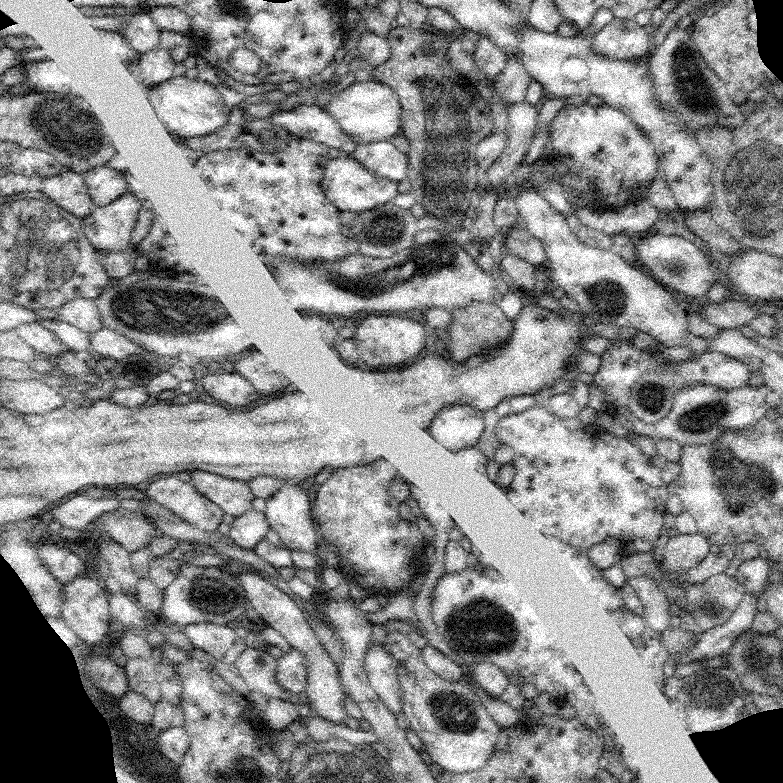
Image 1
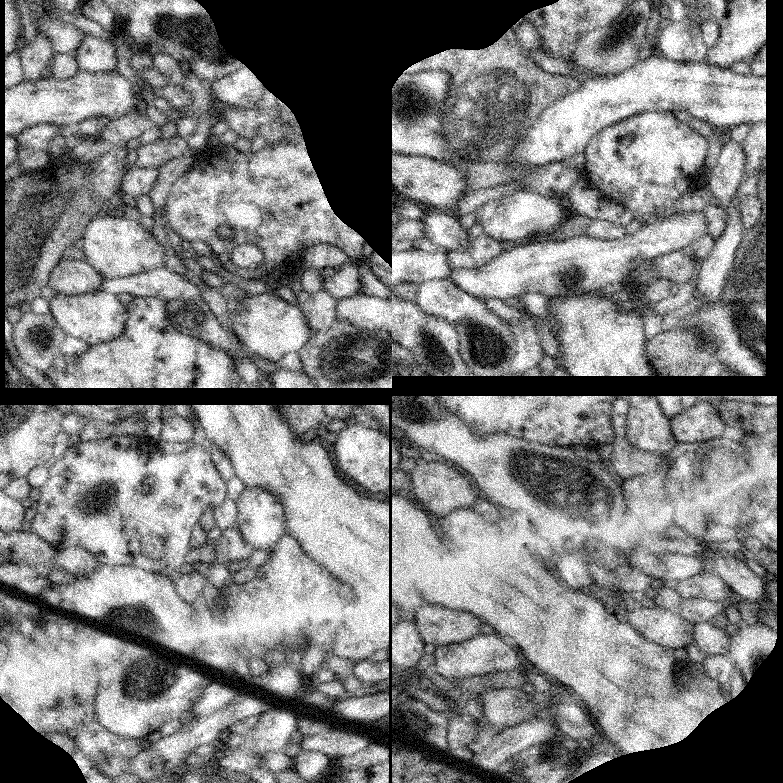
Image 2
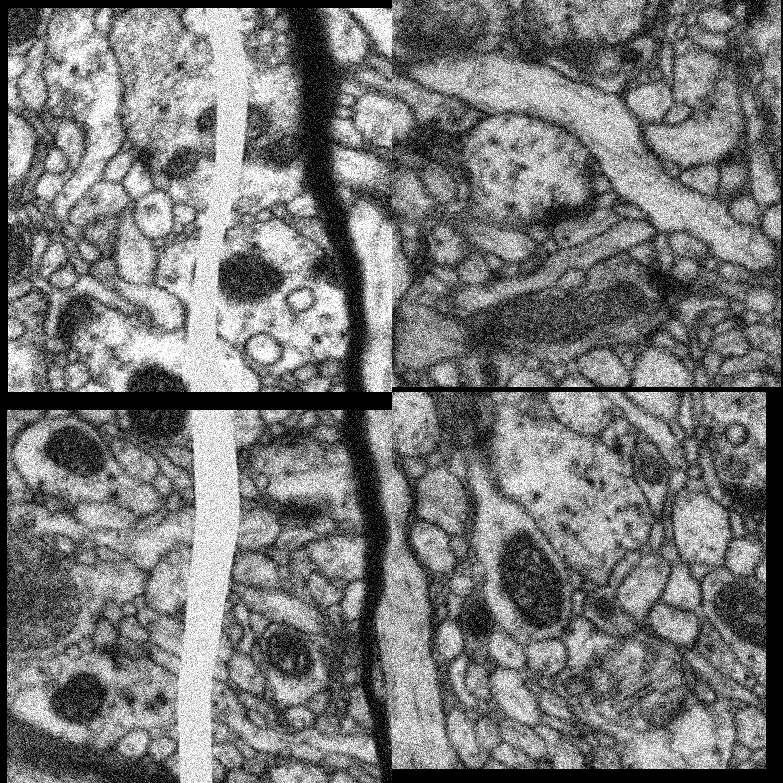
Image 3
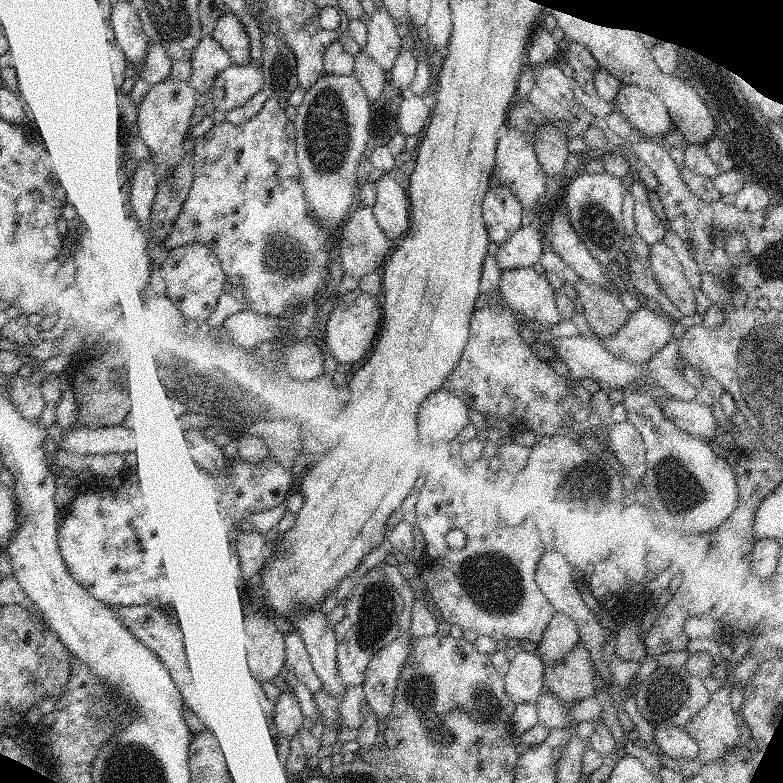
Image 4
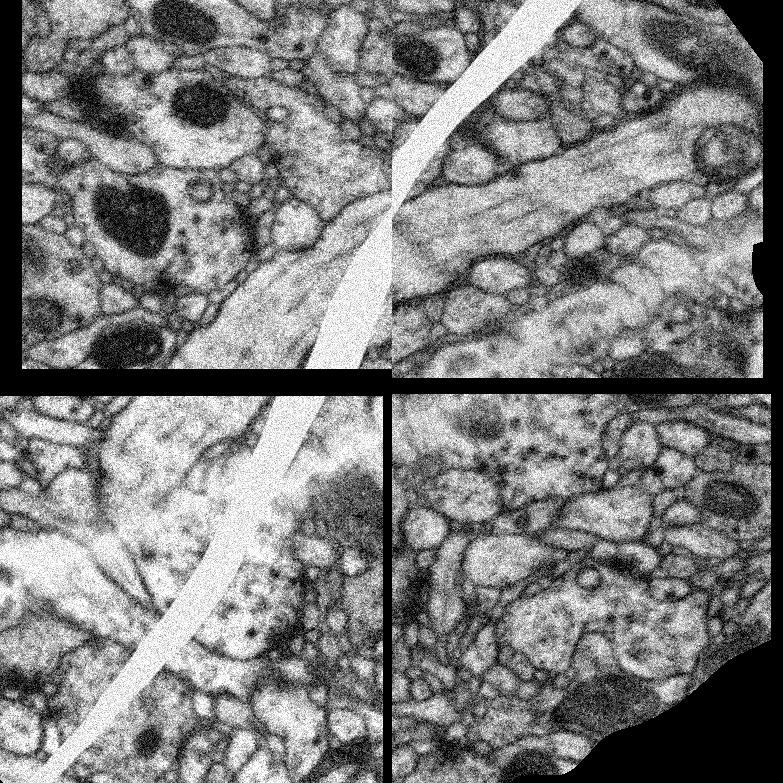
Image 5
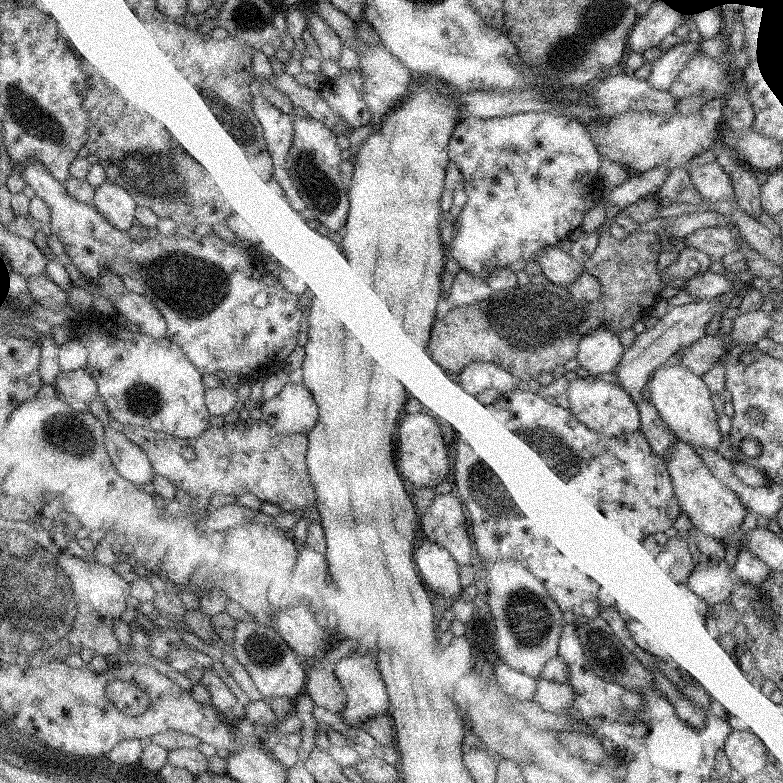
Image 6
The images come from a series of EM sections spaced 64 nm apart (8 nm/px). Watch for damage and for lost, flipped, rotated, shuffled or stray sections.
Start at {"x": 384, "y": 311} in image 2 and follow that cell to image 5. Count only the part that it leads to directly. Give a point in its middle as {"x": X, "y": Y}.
{"x": 700, "y": 539}

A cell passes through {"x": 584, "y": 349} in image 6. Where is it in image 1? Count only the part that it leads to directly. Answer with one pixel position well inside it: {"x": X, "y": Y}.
{"x": 383, "y": 157}

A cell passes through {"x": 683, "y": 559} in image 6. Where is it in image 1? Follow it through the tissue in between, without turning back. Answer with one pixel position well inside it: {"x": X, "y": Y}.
{"x": 109, "y": 227}

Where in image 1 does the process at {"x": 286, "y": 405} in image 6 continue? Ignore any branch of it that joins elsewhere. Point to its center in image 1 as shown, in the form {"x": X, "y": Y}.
{"x": 456, "y": 425}

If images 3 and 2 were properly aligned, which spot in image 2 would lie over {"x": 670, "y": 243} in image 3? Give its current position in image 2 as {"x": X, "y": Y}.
{"x": 32, "y": 141}

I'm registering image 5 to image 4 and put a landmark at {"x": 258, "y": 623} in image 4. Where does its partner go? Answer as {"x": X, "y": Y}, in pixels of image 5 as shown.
{"x": 106, "y": 498}

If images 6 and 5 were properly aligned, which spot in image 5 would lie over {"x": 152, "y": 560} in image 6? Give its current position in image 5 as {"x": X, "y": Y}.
{"x": 329, "y": 16}

